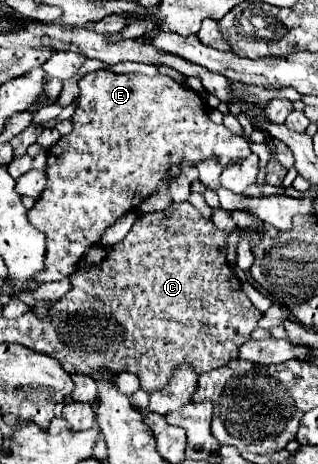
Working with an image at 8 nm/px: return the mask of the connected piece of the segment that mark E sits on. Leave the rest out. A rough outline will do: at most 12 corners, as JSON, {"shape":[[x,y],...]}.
{"shape":[[84,75],[28,211],[66,279],[172,165],[252,153],[172,77]]}

